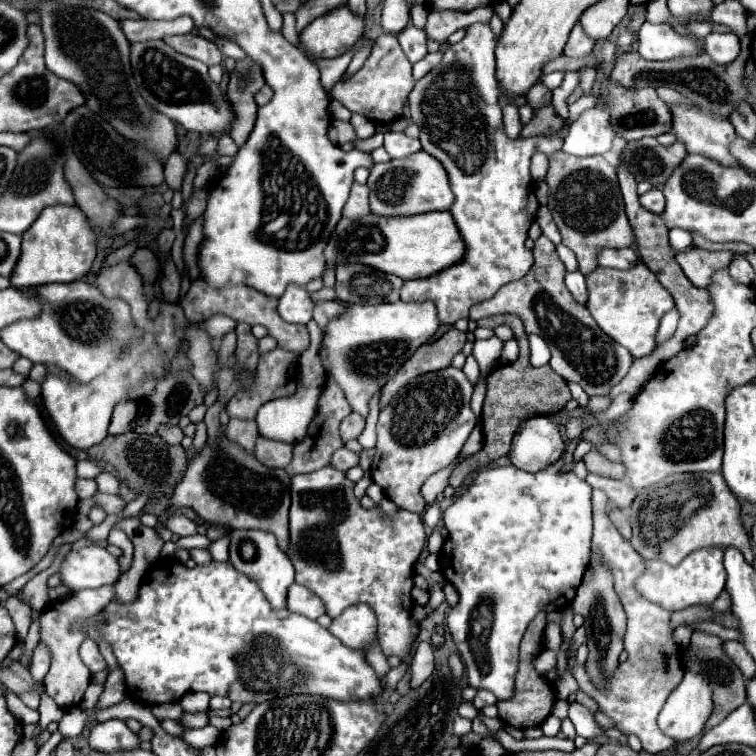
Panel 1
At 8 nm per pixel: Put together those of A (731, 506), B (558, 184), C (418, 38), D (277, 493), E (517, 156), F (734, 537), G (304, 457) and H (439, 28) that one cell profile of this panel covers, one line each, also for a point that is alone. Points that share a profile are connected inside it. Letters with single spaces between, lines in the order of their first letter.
A F
B
C
D
E
G
H

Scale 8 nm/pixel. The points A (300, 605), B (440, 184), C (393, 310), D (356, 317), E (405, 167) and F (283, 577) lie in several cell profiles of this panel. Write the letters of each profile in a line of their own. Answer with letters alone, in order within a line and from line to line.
A
B E
C D
F

